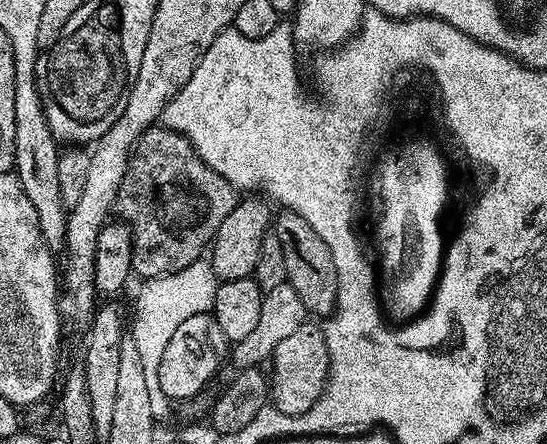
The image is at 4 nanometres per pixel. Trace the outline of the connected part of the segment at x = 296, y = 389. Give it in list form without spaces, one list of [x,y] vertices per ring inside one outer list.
[[[305,323],[293,331],[273,351],[270,358],[270,401],[278,411],[286,415],[302,415],[318,403],[328,382],[328,352],[324,330],[319,324]]]

